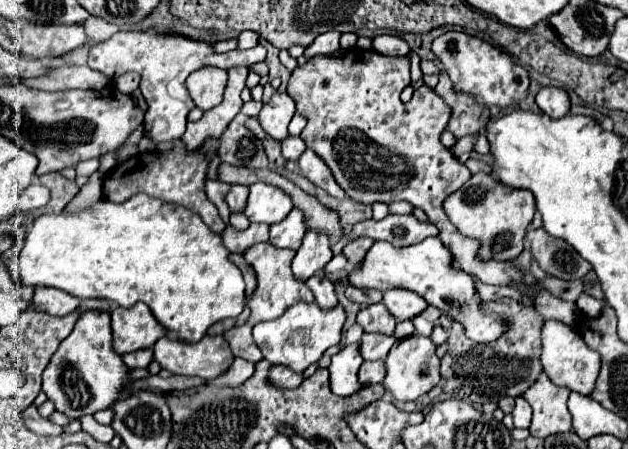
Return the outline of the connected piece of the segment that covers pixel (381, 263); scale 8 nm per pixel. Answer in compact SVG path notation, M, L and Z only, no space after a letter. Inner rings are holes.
M439 236L427 238L419 244L405 246L405 248L395 248L387 242L375 242L369 250L367 256L363 258L363 264L355 266L349 272L347 282L353 288L361 290L387 290L387 288L409 288L423 296L431 306L439 308L443 314L463 322L467 336L475 342L491 342L501 336L505 330L505 322L499 320L497 316L483 316L477 308L477 296L475 296L475 286L473 280L459 268L451 266L451 252L443 246Z

